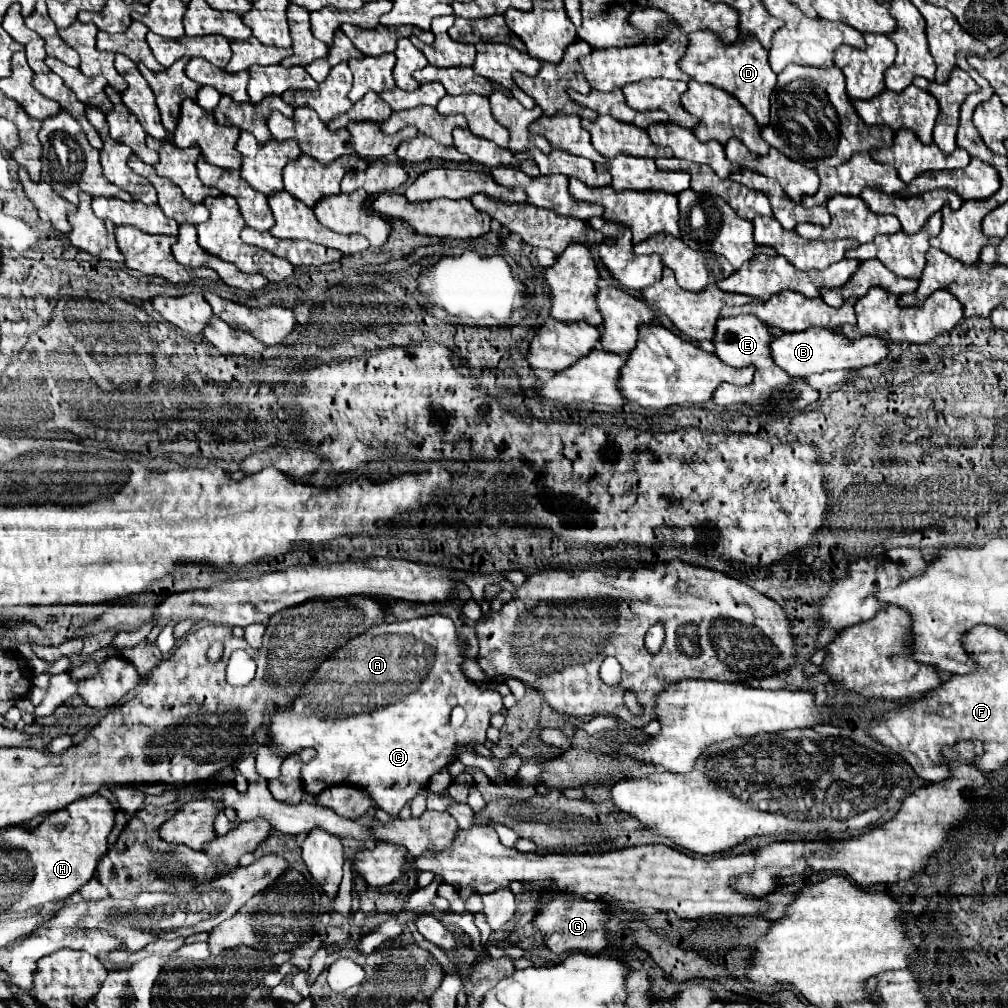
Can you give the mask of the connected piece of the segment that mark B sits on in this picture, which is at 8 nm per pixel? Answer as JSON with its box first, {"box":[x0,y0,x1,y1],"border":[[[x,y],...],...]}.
{"box":[769,328,889,378],"border":[[[807,328],[807,332],[785,332],[775,336],[769,344],[771,356],[779,368],[783,368],[791,378],[807,378],[815,372],[825,370],[855,370],[861,366],[871,366],[883,360],[889,350],[887,342],[875,336],[863,336],[849,340],[843,334],[827,328]]]}

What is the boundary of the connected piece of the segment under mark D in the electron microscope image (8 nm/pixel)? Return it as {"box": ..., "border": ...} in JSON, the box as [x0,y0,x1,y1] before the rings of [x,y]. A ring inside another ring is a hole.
{"box":[679,32,777,126],"border":[[[691,32],[687,54],[679,66],[693,80],[715,84],[733,94],[749,110],[759,126],[769,124],[769,96],[777,84],[777,74],[767,62],[767,50],[755,40],[755,36],[747,36],[747,40],[737,40],[733,44],[719,44],[711,32]]]}

